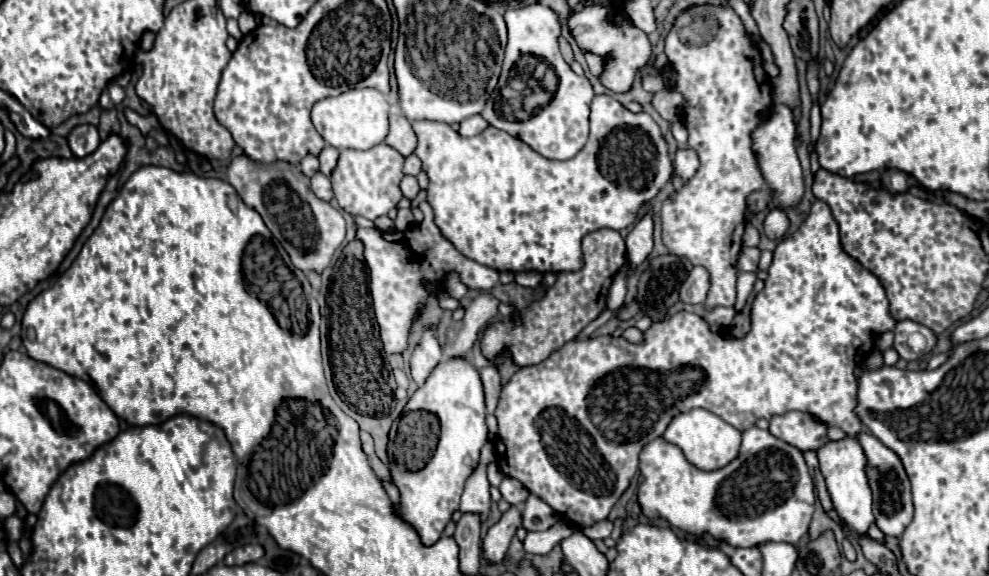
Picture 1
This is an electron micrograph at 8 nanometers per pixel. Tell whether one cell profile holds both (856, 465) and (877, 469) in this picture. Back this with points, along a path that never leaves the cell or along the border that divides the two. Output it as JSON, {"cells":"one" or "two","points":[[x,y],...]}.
{"cells":"two","points":[[855,436],[860,445],[862,445],[862,449],[867,457],[866,473],[873,493],[872,509],[875,515],[875,524]]}

